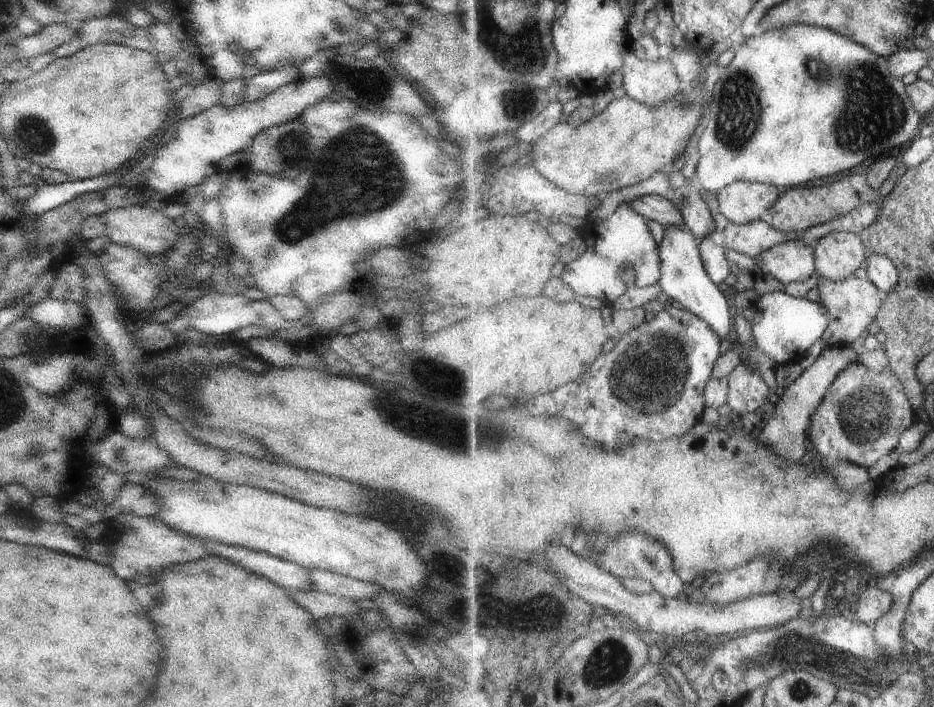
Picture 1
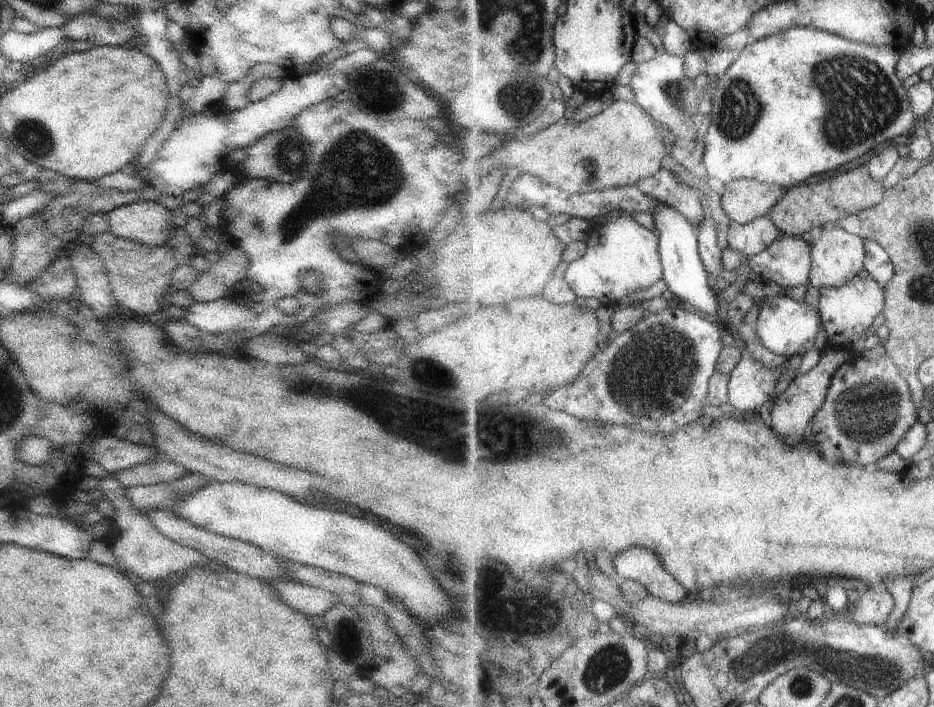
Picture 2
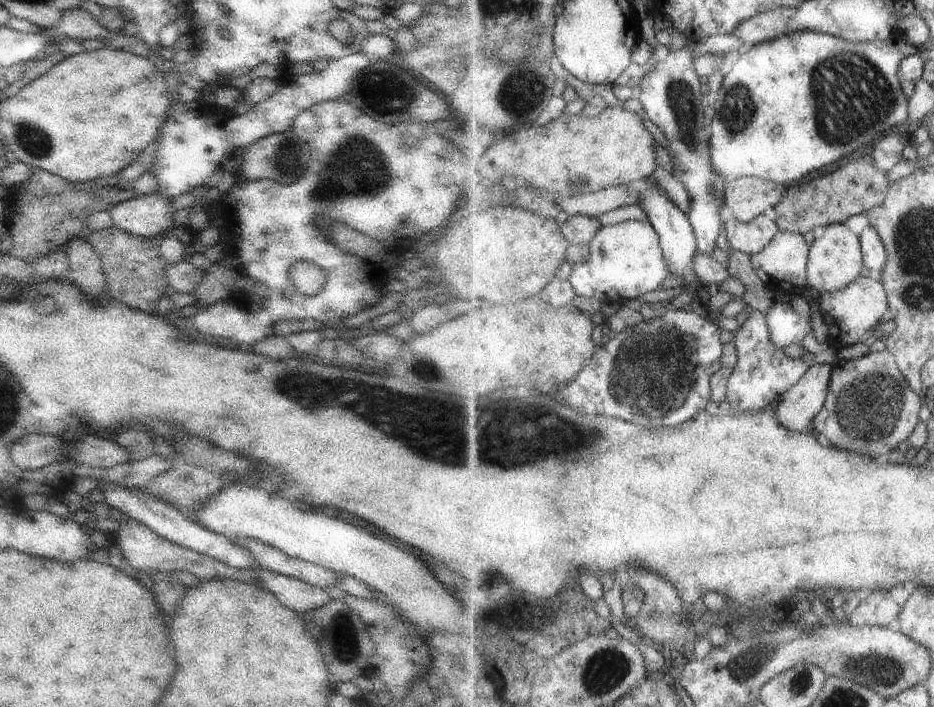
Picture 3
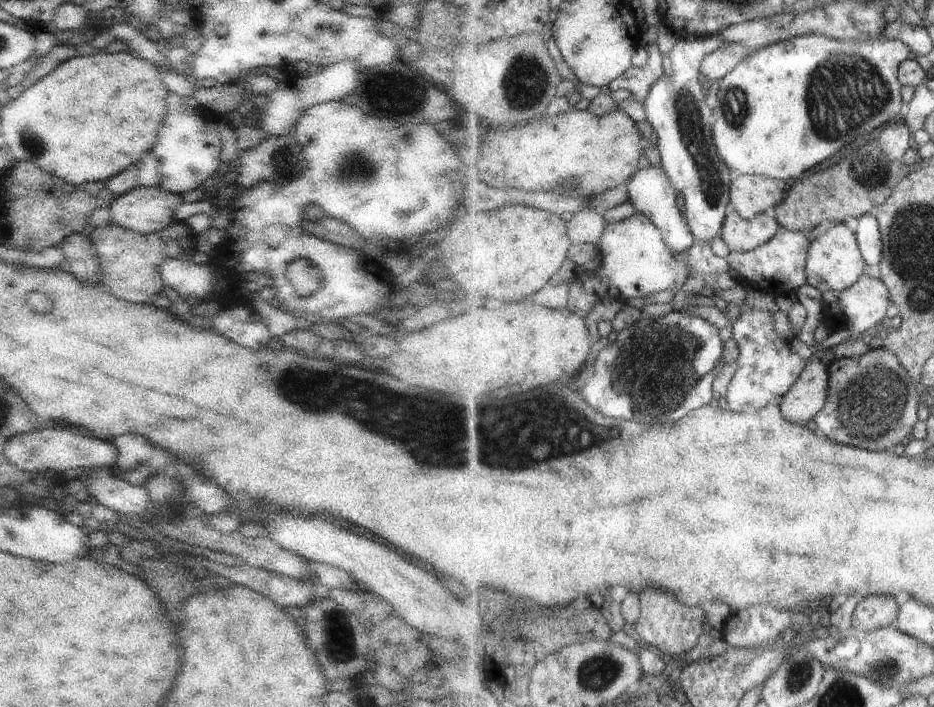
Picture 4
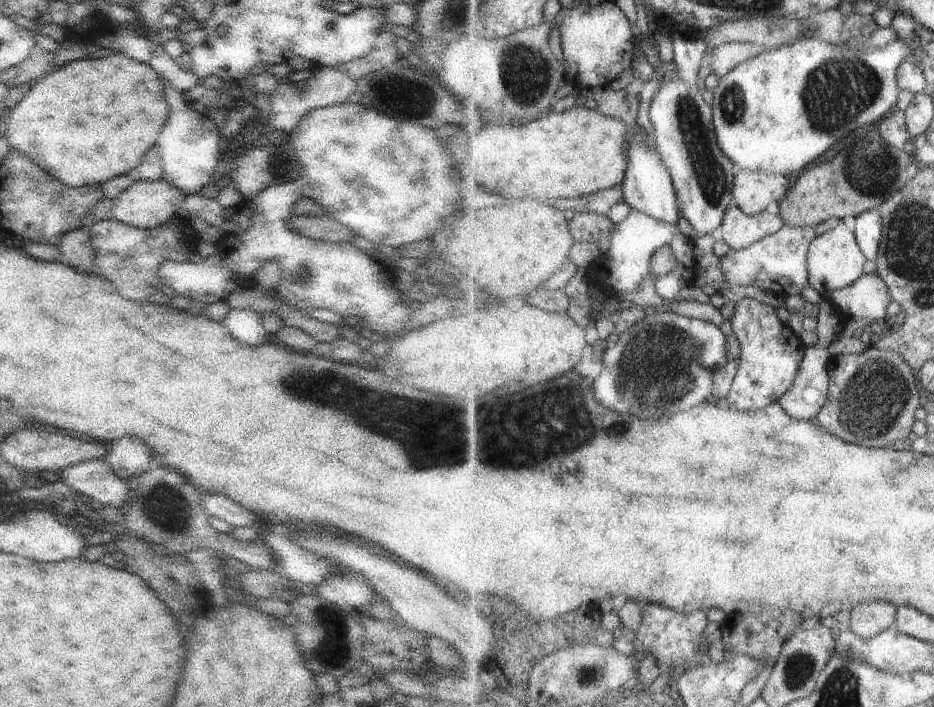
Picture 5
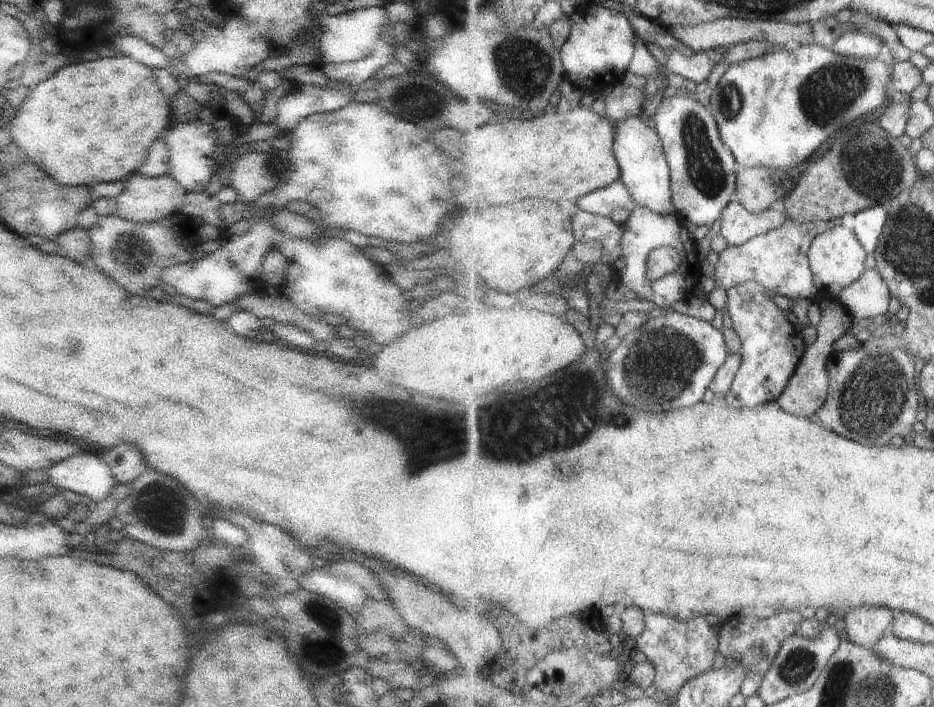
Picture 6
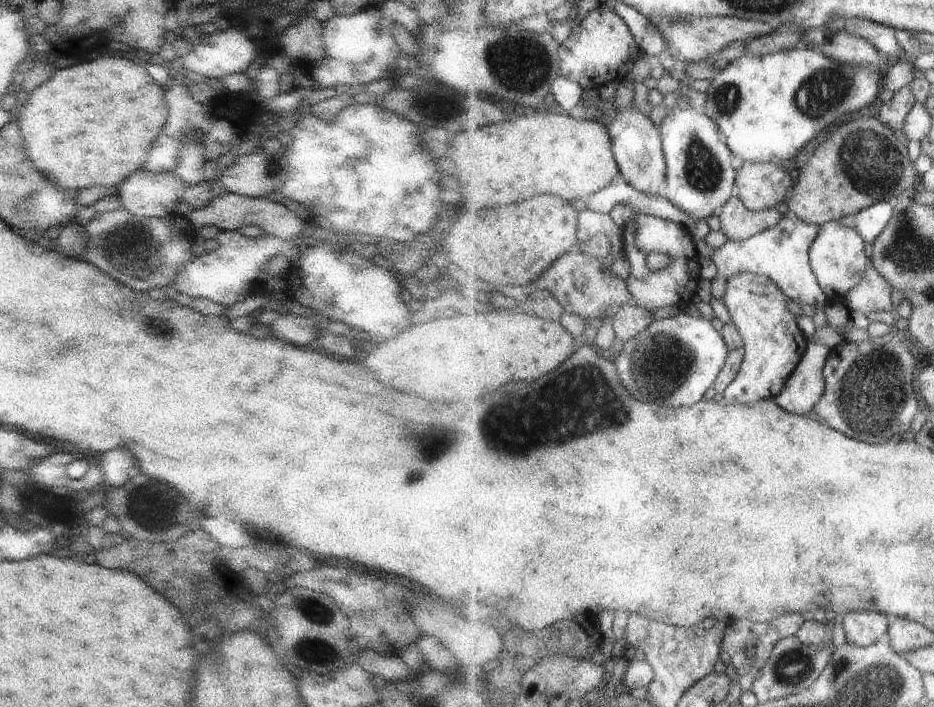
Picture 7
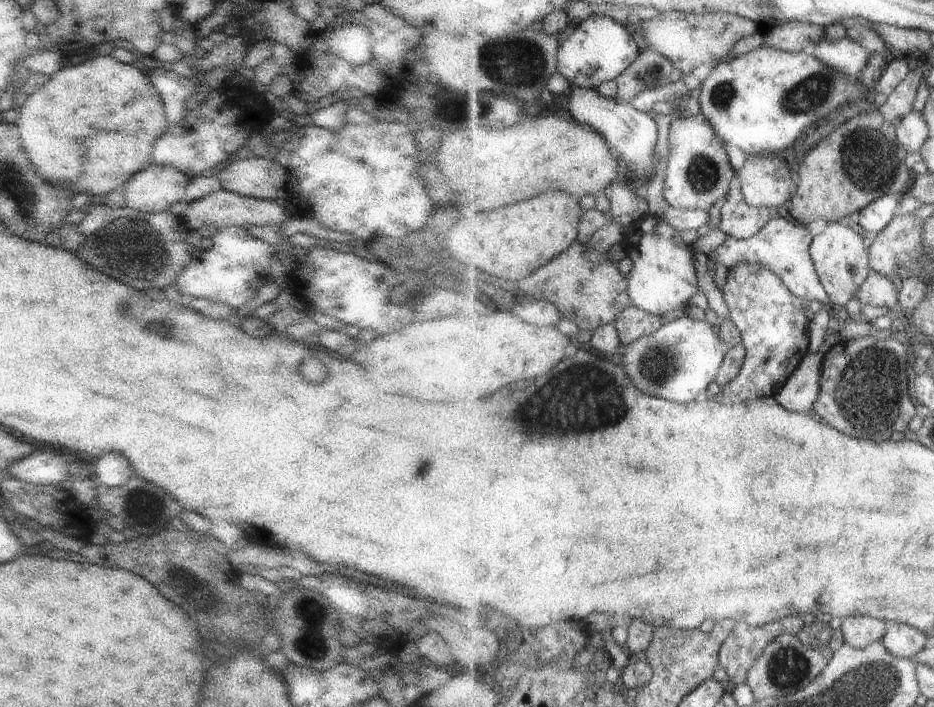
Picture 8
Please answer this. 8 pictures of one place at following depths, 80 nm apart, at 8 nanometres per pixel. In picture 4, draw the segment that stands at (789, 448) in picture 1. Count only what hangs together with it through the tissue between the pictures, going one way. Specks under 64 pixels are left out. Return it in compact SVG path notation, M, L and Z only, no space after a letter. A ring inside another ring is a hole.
M821 357L809 360L796 385L779 401L781 414L789 422L805 426L823 410L828 398L829 368Z

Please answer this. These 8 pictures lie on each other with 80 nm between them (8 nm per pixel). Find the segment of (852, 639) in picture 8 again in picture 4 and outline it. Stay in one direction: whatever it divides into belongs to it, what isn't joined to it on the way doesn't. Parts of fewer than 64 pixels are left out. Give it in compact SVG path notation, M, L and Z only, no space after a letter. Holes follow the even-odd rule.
M875 594L859 599L852 614L852 626L861 631L892 627L899 617L901 607L893 595Z

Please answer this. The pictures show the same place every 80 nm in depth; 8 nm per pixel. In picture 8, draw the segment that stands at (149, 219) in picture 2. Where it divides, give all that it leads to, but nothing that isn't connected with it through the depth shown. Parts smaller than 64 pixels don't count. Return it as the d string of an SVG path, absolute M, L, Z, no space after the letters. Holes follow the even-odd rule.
M153 166L133 174L122 187L126 207L137 212L157 214L167 212L173 204L184 199L192 178L173 166Z

